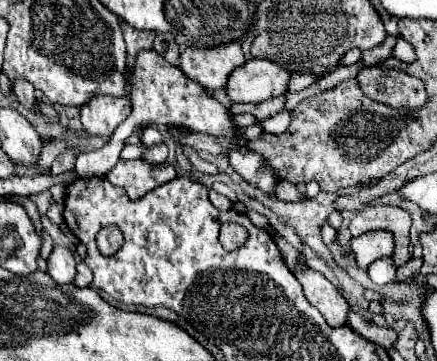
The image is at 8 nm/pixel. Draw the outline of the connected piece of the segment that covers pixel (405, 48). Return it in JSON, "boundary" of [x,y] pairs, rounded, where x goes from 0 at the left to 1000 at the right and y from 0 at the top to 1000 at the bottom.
{"boundary":[[[913,105],[899,139],[902,158],[929,175],[943,175],[952,166],[945,130],[922,105]]]}

